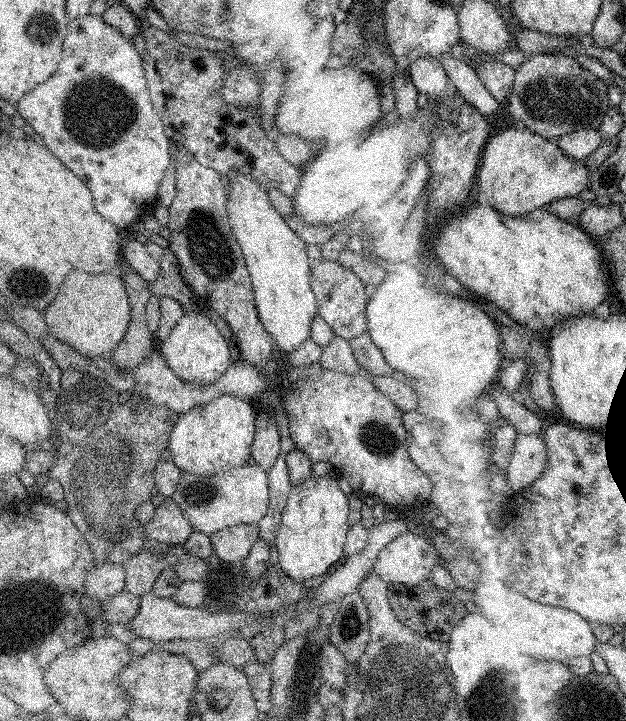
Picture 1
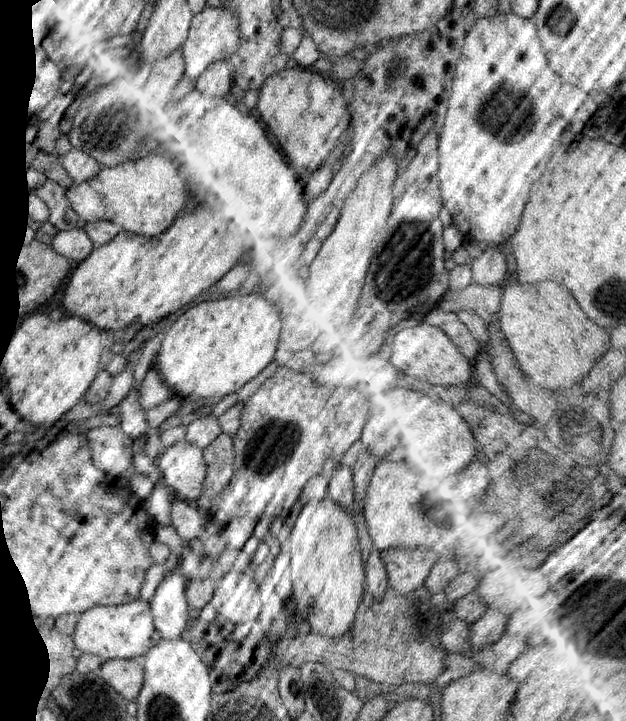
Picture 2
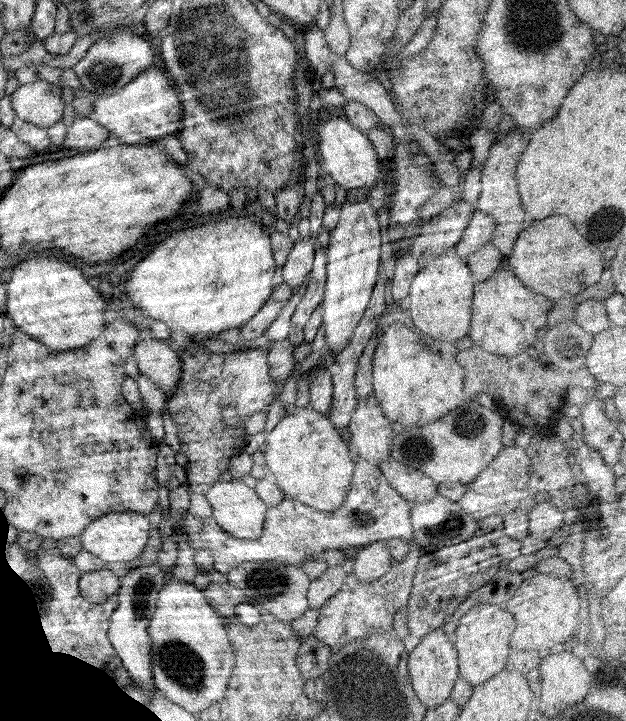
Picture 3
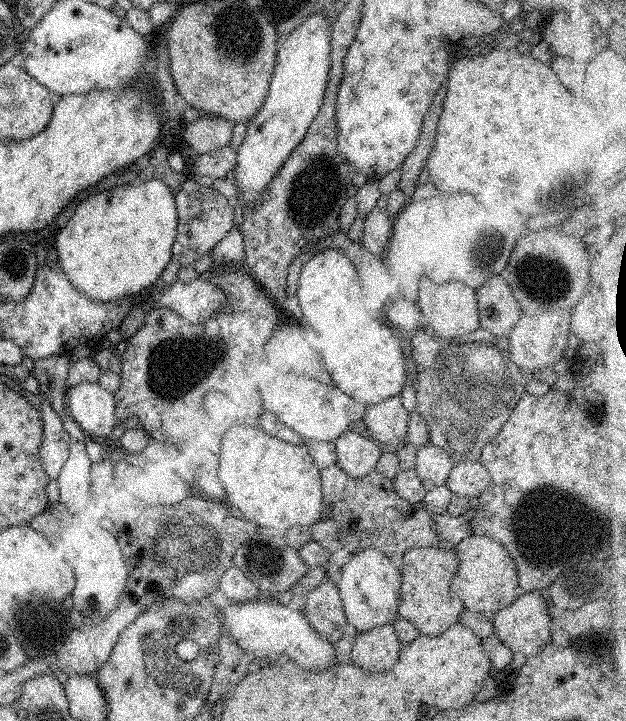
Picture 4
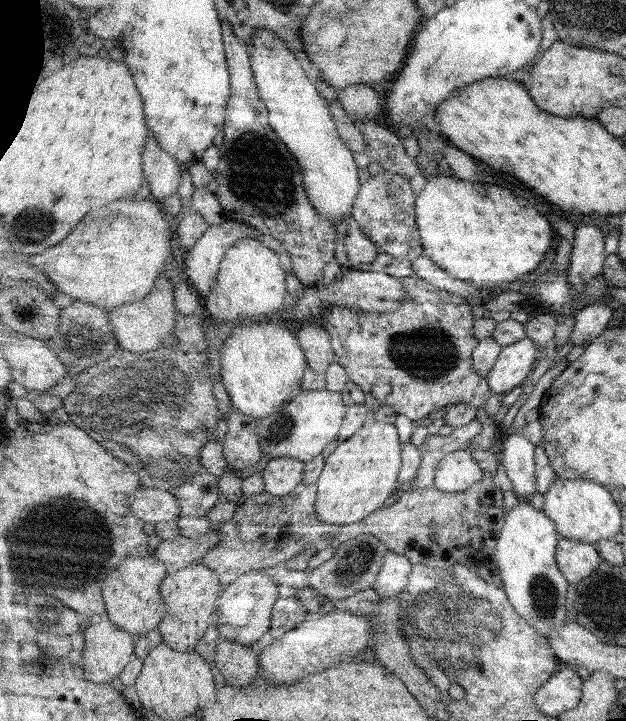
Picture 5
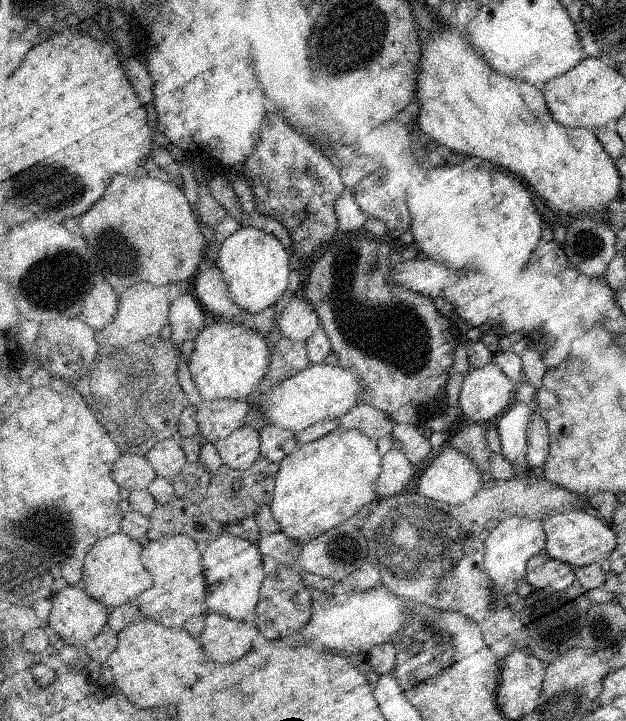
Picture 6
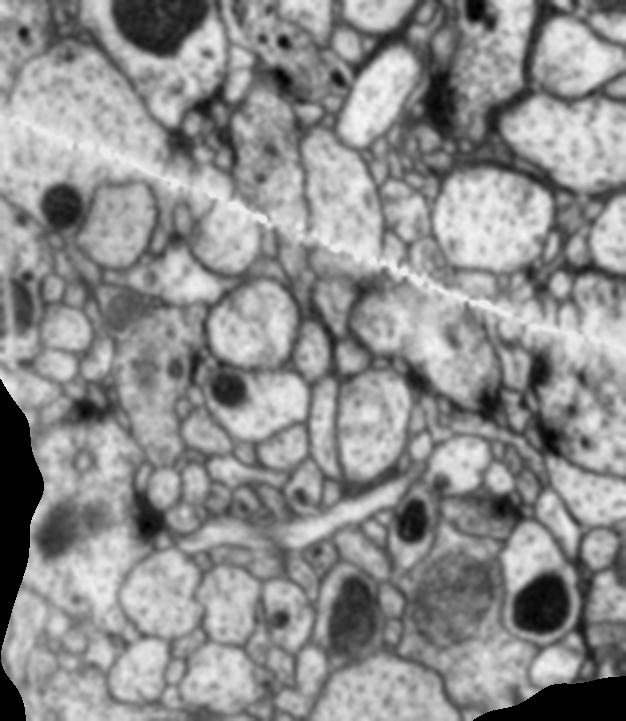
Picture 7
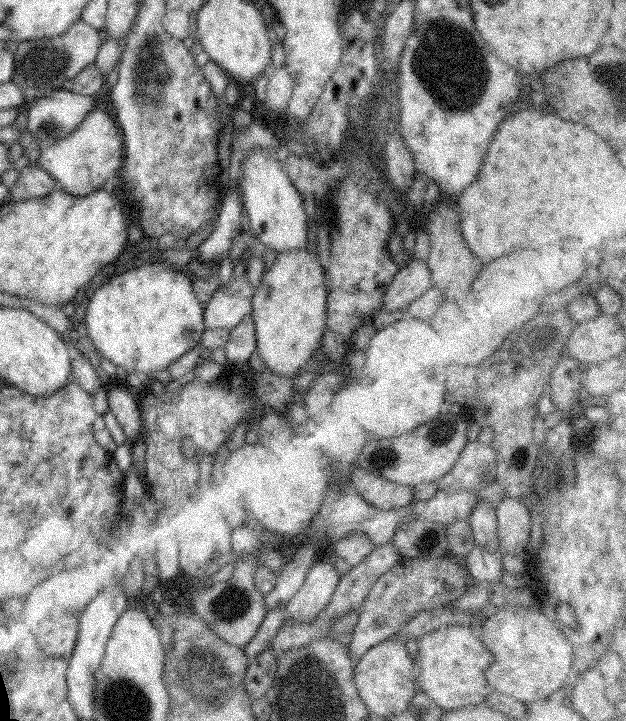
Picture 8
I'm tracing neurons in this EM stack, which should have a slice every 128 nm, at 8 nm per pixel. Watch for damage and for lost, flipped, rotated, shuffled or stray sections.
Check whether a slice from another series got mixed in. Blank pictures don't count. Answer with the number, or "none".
none

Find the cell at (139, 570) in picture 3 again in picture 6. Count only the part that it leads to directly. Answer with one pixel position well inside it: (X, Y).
(512, 425)

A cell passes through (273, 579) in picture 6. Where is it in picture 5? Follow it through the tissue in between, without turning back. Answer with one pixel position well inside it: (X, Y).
(286, 616)

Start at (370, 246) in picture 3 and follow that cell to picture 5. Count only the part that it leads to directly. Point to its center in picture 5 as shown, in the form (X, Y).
(298, 114)

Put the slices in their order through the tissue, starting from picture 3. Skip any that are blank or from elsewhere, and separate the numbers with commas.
3, 8, 7, 1, 2, 5, 4, 6

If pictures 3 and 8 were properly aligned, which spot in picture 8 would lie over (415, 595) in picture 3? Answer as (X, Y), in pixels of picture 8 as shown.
(368, 607)

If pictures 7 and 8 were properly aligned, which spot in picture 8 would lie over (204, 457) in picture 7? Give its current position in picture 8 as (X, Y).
(467, 489)

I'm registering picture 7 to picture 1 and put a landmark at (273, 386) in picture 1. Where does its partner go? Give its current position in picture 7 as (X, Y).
(314, 277)

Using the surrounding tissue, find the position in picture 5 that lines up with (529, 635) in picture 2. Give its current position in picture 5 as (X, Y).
(159, 547)

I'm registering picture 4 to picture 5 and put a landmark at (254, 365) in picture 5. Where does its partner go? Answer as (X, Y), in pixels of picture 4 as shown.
(369, 351)

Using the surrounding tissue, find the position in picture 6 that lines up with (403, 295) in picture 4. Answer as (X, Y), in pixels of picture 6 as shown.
(194, 295)

